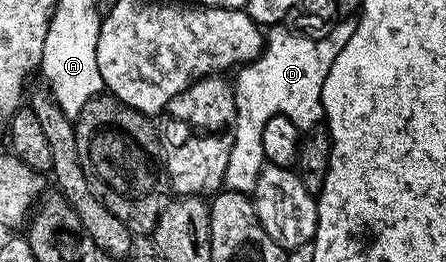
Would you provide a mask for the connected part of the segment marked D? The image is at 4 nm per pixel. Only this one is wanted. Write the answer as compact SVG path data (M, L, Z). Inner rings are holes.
M357 17L341 18L328 37L316 40L299 35L283 23L265 31L262 53L253 64L239 67L235 73L236 78L232 80L237 120L223 182L227 189L238 193L253 193L259 172L266 164L263 156L263 132L265 124L272 116L285 115L302 132L323 121L324 82L336 62L336 57L344 50L357 27Z

